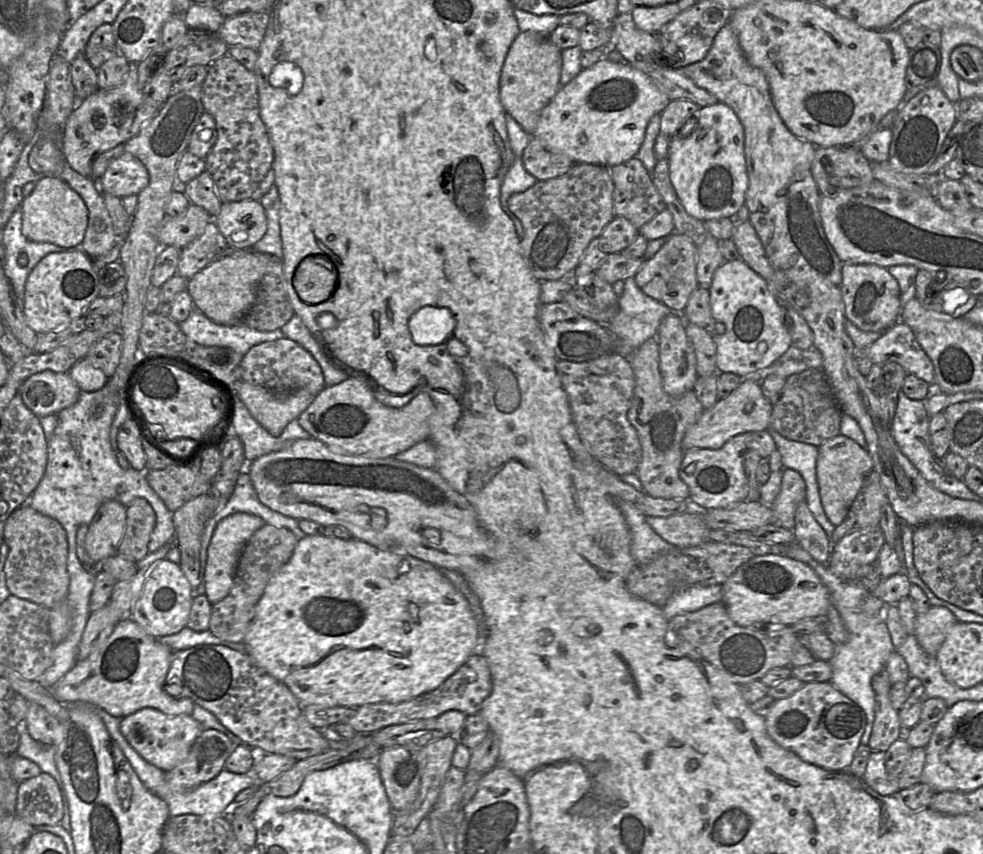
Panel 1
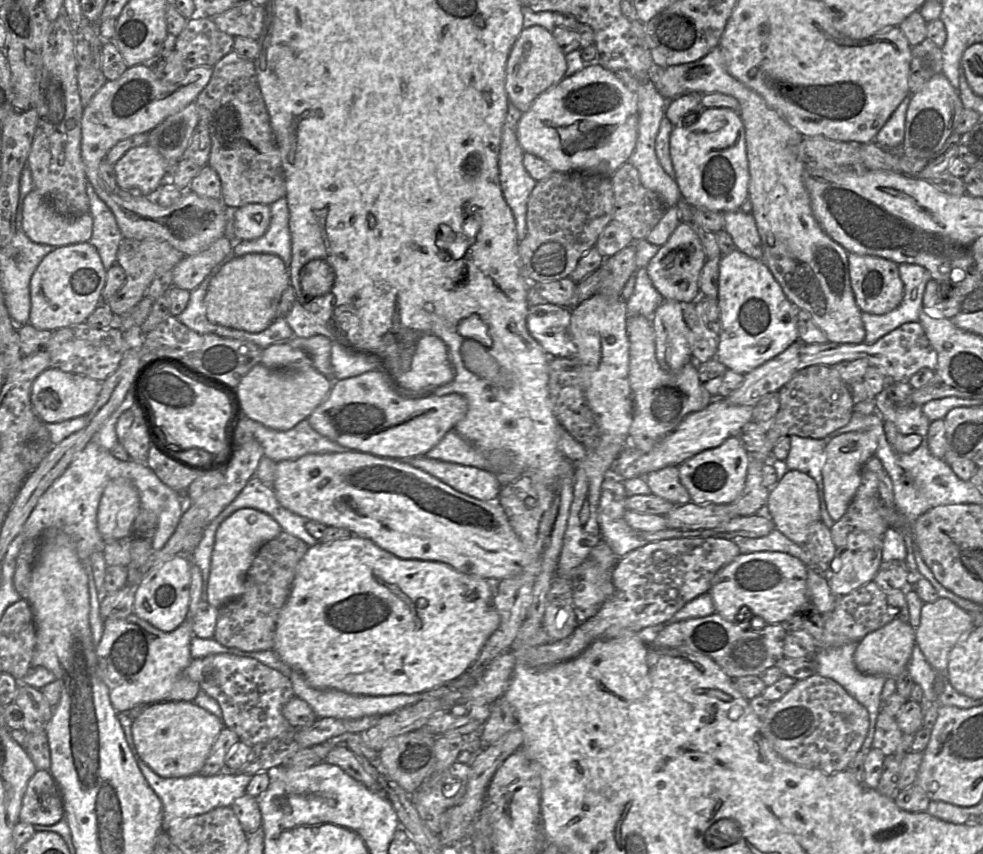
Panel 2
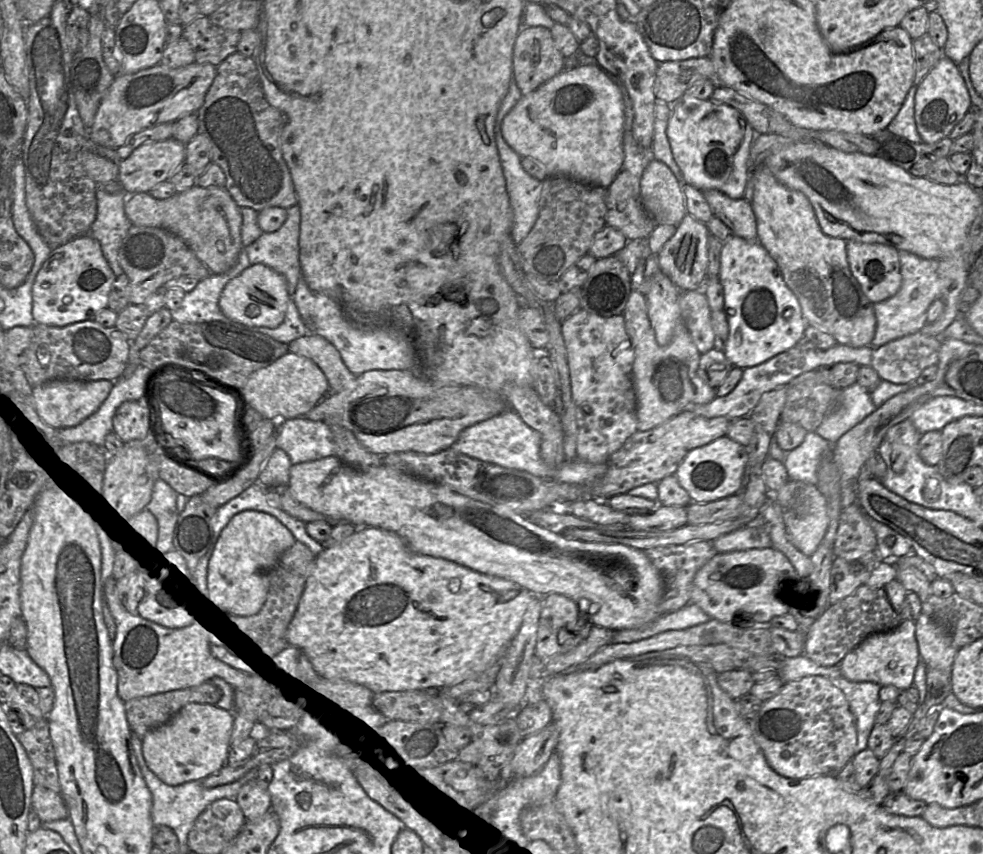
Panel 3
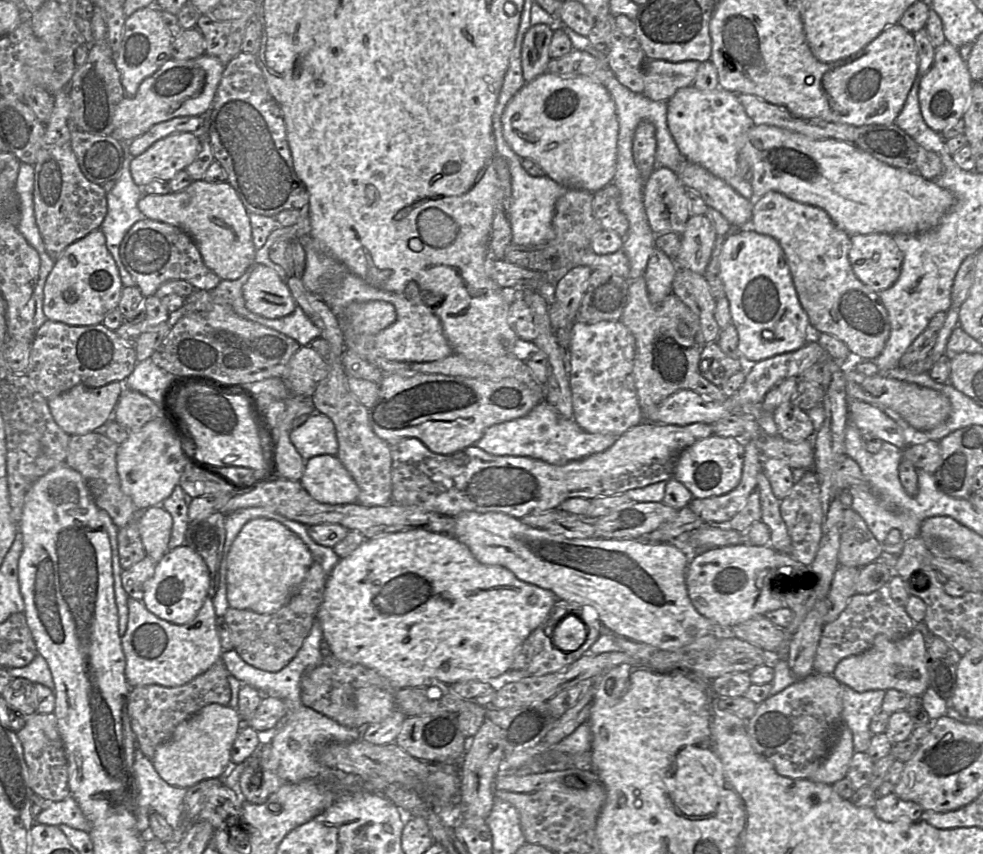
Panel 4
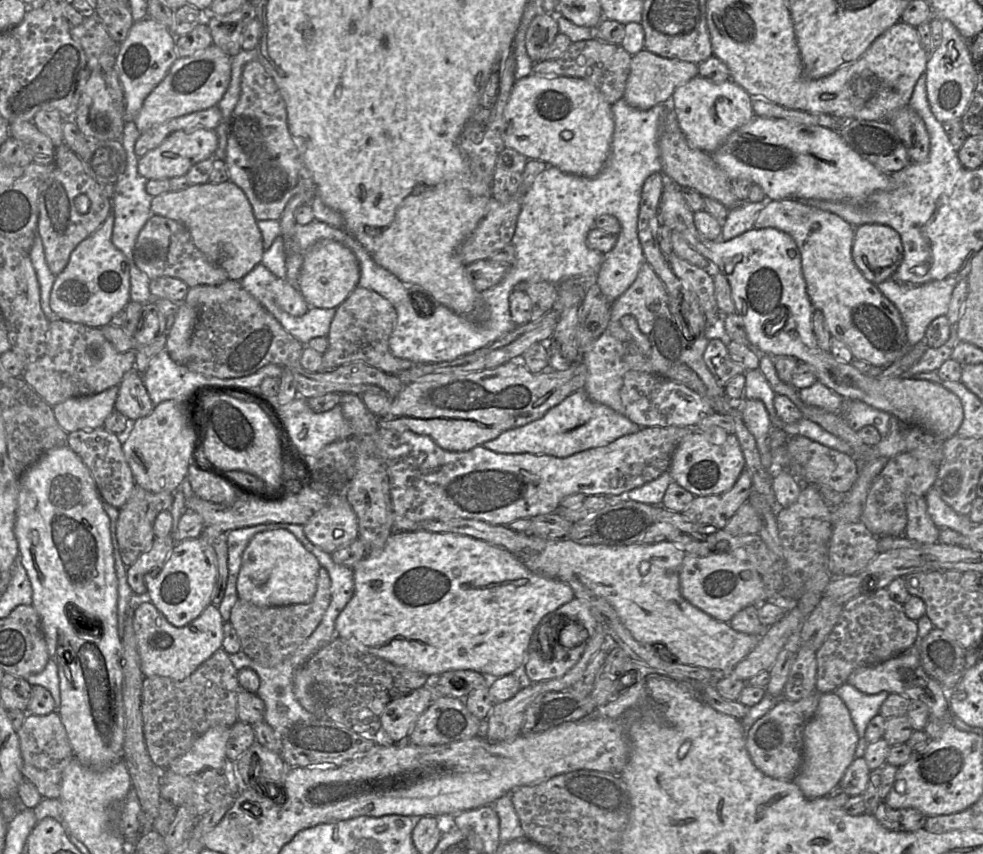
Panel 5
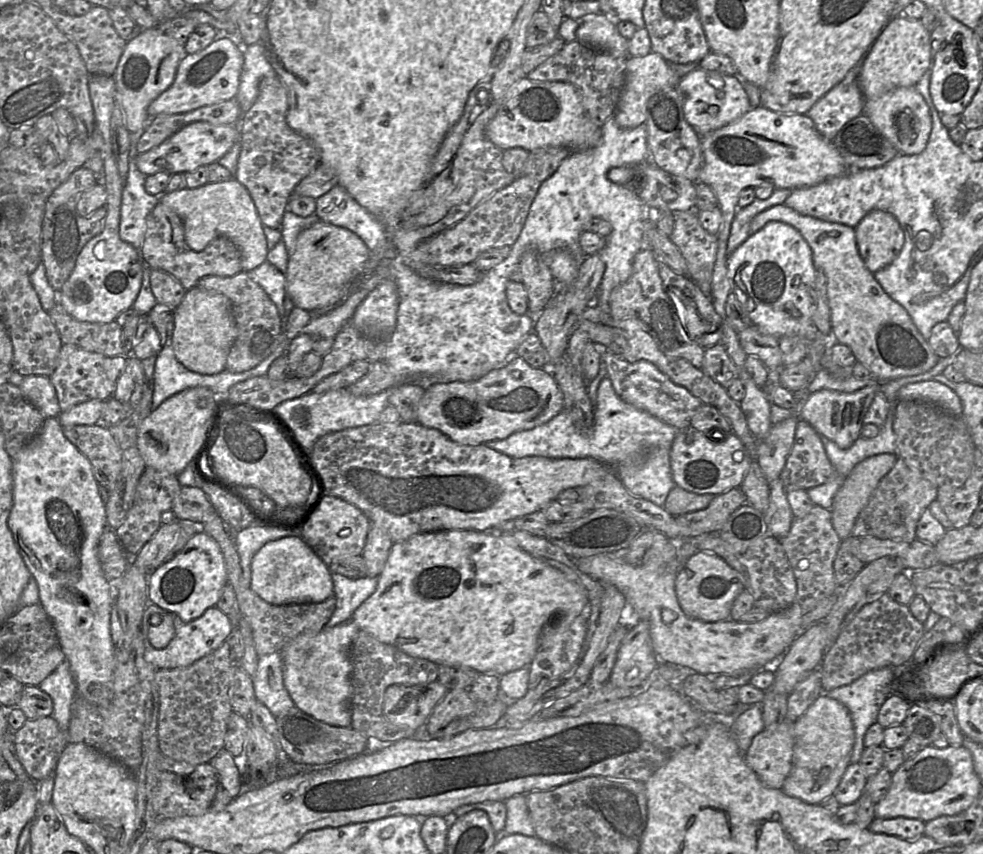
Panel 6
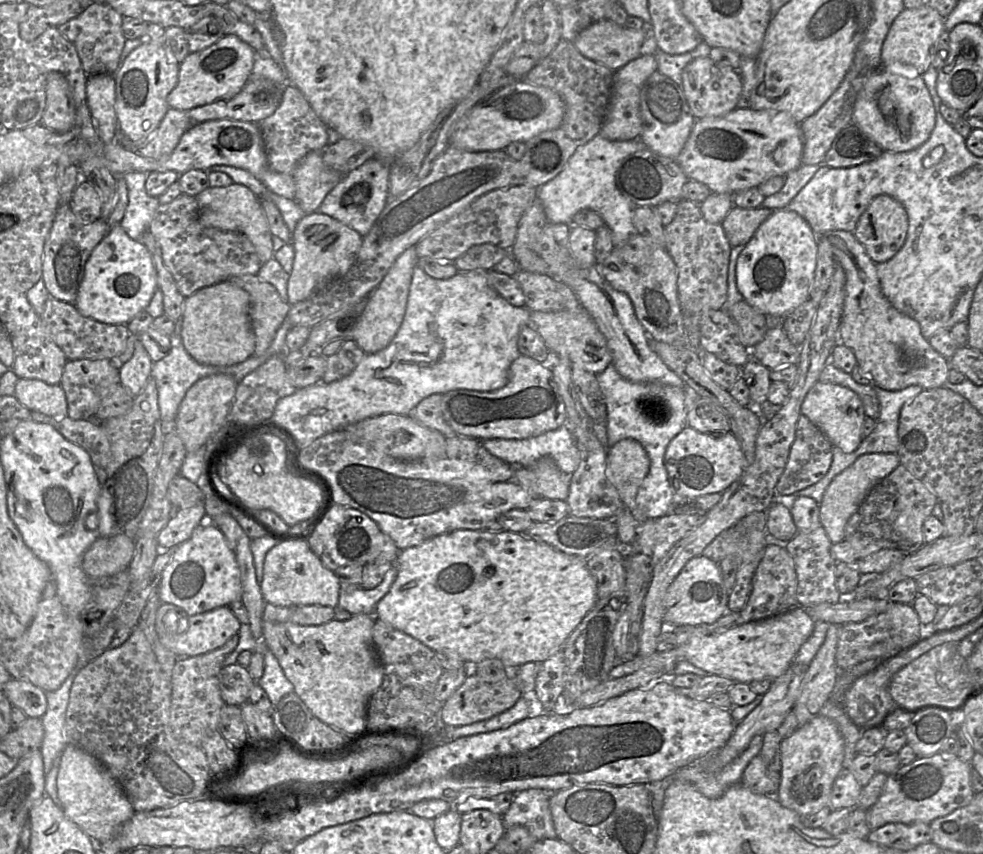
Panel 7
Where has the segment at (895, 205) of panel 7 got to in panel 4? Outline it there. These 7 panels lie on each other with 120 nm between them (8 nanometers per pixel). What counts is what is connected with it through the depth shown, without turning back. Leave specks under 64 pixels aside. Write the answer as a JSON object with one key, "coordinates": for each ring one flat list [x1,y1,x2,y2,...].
{"coordinates":[[887,233,850,236,849,261,856,277,876,293,899,278,903,253,893,235]]}

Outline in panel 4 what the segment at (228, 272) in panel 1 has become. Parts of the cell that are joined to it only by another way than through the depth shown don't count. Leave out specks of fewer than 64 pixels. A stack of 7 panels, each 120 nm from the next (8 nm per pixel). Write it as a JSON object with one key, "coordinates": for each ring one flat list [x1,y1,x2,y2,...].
{"coordinates":[[262,264,255,266,242,293,246,308,268,319,285,317,297,306,287,284,273,269]]}

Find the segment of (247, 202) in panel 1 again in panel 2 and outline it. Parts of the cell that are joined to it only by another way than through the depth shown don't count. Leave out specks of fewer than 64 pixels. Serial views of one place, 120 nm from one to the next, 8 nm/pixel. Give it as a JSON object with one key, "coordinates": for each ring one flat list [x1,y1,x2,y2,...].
{"coordinates":[[250,203,239,207,234,215,237,241,254,240,265,234,271,221,270,205]]}

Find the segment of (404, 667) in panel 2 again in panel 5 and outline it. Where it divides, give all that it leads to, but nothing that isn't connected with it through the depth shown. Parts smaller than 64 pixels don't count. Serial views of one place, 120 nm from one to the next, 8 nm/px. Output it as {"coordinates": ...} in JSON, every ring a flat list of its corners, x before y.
{"coordinates":[[424,530,394,532,379,552,366,555,353,567,353,577,354,594,335,621,335,636,353,644,361,652,424,673,431,678,452,670,472,670,490,679,511,674,525,663,531,637,541,620,575,598,567,583,531,572,517,556,506,549,465,535]]}

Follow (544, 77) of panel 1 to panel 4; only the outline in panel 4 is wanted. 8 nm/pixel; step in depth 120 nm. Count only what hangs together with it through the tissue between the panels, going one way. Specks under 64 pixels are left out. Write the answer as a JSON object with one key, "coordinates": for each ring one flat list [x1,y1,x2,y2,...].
{"coordinates":[[546,24,530,27,522,44,522,72,526,82,547,72,554,30]]}

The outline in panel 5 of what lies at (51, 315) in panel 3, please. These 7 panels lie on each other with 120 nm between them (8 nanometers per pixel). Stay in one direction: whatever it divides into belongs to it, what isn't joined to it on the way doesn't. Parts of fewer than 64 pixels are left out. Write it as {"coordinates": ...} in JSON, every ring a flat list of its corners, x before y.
{"coordinates":[[111,204,111,212,103,224,77,245,65,269,55,276,50,294,50,307,58,318,90,327,102,327,109,324,114,314,125,309,130,301,129,264,125,255,112,242,114,220]]}

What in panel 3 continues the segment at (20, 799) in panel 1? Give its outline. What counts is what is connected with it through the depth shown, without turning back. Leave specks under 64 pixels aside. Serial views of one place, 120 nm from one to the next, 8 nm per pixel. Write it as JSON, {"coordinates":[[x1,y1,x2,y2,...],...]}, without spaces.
{"coordinates":[[39,785,33,788,31,811,38,815,42,823,68,819,62,796]]}

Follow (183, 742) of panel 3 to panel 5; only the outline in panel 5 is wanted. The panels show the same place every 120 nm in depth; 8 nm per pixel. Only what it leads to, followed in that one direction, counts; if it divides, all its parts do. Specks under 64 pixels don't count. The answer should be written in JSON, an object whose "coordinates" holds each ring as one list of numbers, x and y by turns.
{"coordinates":[[231,727,208,729,182,756,173,760,166,770,180,775,196,775,206,769,223,770,227,760,226,747]]}

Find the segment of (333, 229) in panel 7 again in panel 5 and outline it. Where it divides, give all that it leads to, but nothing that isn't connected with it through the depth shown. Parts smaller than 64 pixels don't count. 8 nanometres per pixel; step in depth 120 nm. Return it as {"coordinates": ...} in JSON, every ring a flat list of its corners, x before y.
{"coordinates":[[322,239,304,255,298,290,309,306,336,309,358,287,359,278,359,263,353,251,339,242]]}

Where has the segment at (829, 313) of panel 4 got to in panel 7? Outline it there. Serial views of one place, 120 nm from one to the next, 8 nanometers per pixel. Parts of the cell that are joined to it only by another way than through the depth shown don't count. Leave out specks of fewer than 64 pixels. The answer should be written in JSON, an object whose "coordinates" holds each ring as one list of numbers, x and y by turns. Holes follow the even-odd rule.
{"coordinates":[[734,206,722,222,731,246,745,246,772,213,773,210,764,207,747,209],[833,230,823,236,832,248,836,265,840,265,846,274,846,293,839,326,839,342,854,352,858,366,869,374,873,385,889,391,902,390,911,385,921,386,924,390,944,387,951,369,949,360,933,349,928,339,922,335,916,320,898,311,886,299,880,286,877,264,869,257,854,232]]}

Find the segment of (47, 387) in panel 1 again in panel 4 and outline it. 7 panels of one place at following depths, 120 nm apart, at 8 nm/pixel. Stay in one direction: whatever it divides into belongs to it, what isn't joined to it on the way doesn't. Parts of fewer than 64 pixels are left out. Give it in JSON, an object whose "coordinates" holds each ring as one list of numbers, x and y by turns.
{"coordinates":[[111,382,102,387,91,388,76,385,51,399,46,399,55,423,68,435,83,435,102,426,116,407,124,389,123,382]]}

